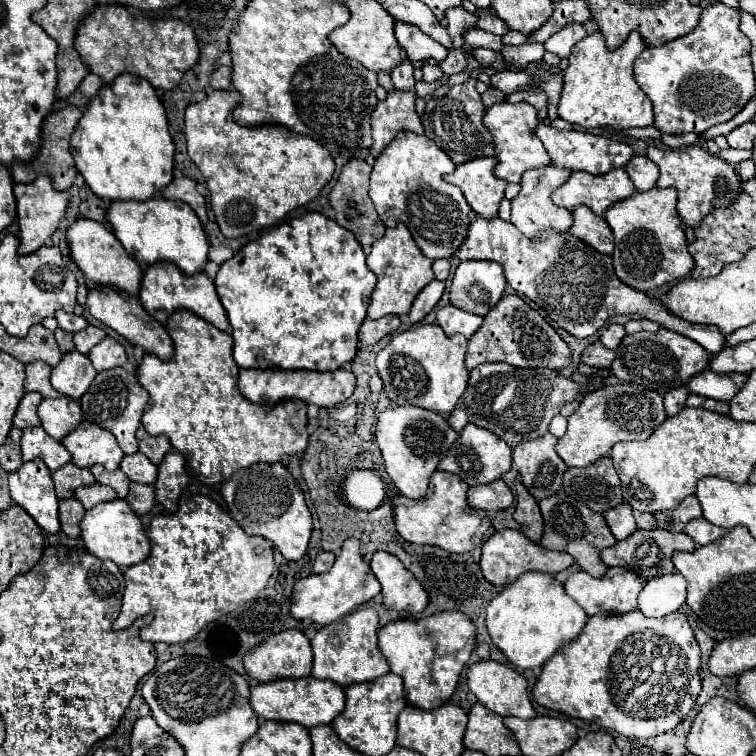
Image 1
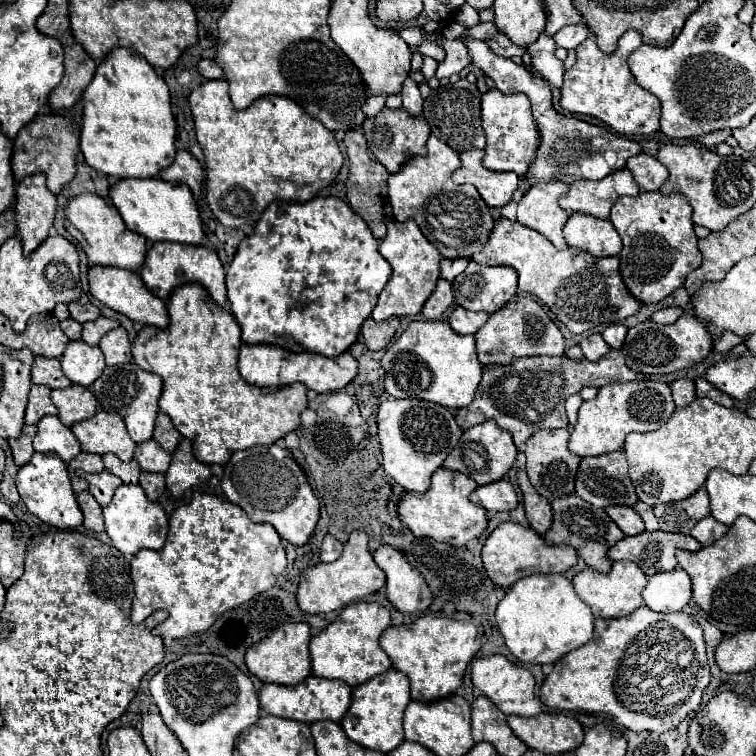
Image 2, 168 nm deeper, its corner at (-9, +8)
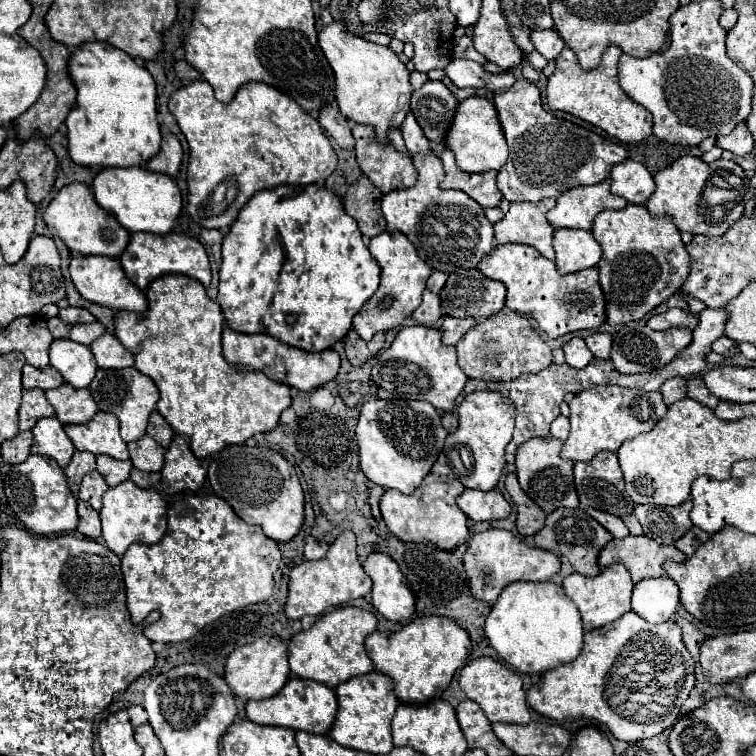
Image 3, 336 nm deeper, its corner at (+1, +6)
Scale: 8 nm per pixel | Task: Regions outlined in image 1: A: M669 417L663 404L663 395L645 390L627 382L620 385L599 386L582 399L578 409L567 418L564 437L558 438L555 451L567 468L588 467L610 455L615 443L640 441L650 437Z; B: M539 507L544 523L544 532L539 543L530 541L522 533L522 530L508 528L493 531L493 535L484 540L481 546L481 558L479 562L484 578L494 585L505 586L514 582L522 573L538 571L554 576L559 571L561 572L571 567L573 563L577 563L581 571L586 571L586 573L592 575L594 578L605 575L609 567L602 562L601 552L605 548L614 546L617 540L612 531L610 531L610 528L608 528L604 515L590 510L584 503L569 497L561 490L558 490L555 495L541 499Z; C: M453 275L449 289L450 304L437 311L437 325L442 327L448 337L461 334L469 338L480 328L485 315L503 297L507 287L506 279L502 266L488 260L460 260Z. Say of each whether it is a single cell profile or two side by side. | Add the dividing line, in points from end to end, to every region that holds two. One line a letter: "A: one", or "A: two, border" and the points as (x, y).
A: one
B: two, border (538, 544), (545, 548), (563, 550), (575, 562)
C: two, border (450, 304), (454, 307), (469, 310), (482, 318)

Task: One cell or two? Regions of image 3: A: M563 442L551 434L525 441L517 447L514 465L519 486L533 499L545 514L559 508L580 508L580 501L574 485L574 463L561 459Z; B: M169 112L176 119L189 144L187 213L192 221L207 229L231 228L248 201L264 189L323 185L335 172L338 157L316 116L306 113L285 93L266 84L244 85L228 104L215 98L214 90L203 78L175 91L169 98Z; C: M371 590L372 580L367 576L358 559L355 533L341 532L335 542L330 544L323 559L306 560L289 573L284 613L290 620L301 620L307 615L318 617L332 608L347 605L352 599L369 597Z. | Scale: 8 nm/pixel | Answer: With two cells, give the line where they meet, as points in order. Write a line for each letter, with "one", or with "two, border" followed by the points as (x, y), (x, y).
A: one
B: one
C: one

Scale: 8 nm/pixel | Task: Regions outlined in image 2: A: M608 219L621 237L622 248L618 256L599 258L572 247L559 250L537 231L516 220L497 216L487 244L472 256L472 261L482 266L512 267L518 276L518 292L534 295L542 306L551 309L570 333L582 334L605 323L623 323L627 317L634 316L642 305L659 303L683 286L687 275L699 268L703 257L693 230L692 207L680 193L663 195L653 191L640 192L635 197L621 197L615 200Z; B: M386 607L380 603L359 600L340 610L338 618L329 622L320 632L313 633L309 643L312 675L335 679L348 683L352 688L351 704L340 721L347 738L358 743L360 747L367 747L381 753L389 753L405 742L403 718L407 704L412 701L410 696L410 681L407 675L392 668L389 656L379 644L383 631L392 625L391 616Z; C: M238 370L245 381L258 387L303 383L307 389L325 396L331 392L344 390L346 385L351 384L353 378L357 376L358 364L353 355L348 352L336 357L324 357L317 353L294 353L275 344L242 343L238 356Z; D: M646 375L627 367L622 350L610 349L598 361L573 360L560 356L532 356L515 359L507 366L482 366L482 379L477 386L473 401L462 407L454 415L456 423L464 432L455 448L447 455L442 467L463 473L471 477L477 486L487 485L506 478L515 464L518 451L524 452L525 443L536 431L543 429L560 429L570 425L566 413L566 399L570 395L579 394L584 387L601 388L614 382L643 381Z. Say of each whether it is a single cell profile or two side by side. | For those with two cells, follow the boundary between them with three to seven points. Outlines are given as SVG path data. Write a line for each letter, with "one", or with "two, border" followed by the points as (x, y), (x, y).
A: two, border (618, 256), (618, 271), (622, 282), (630, 294), (642, 304)
B: two, border (392, 668), (371, 678), (351, 687)
C: one
D: two, border (464, 432), (470, 426), (492, 419), (511, 435), (513, 443), (518, 450)

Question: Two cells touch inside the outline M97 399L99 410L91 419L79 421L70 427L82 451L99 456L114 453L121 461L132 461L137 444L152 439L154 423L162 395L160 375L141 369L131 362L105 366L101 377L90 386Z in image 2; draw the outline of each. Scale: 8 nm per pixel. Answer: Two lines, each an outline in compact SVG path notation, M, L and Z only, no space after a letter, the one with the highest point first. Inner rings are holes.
M131 360L124 364L105 366L101 377L94 381L90 390L95 394L100 410L123 417L127 431L135 444L152 439L157 412L160 412L158 404L162 395L160 375L141 369L134 360Z
M98 410L91 419L79 421L70 427L82 451L99 456L114 453L121 461L132 461L137 444L131 439L123 417Z

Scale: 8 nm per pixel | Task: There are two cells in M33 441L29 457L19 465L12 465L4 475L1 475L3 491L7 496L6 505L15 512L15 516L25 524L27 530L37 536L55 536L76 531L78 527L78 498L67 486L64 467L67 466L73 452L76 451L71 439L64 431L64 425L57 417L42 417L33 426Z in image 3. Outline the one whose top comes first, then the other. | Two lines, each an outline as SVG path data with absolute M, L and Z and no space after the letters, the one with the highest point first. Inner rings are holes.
M55 416L42 417L33 426L32 432L30 454L49 457L57 462L59 467L66 467L76 449L59 419Z
M29 454L27 460L12 465L1 475L6 505L37 536L55 536L76 531L78 527L78 498L67 486L64 468L49 457Z

